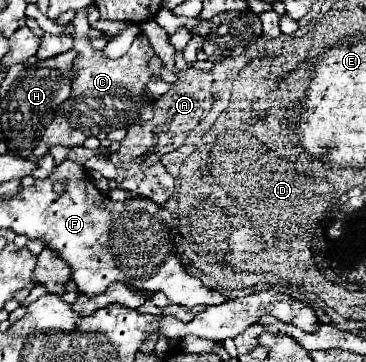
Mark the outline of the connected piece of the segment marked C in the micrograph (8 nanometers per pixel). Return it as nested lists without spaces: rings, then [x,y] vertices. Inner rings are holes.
[[[144,34],[136,36],[128,52],[114,60],[104,54],[104,50],[92,48],[88,38],[74,38],[74,50],[78,52],[74,60],[74,80],[72,80],[72,94],[60,106],[54,122],[46,126],[42,140],[34,148],[34,156],[42,158],[52,146],[62,144],[68,148],[82,146],[86,138],[98,136],[100,132],[110,132],[118,128],[128,128],[136,122],[146,122],[154,116],[154,100],[146,92],[146,84],[150,78],[160,78],[164,62],[156,56],[150,48],[148,38]]]

